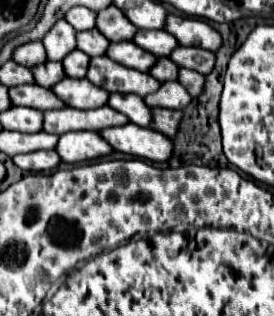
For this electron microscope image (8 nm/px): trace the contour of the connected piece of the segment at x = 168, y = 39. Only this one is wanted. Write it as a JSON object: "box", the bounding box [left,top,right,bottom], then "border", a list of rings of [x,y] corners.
{"box":[133,29,177,57],"border":[[[139,29],[133,37],[133,43],[153,53],[155,57],[167,57],[173,45],[177,45],[177,39],[173,39],[173,35],[163,29]]]}

